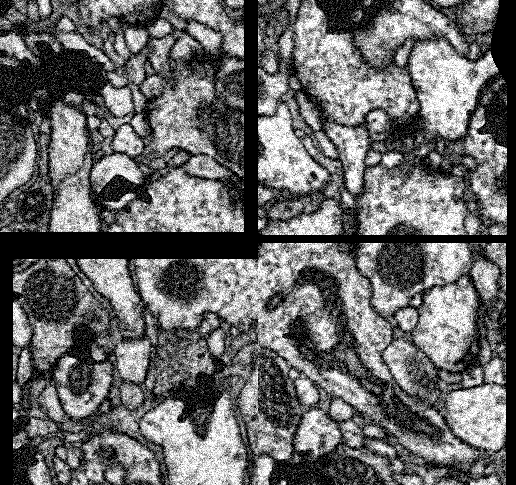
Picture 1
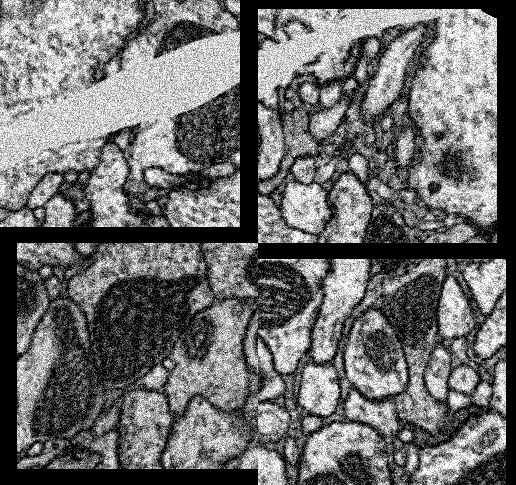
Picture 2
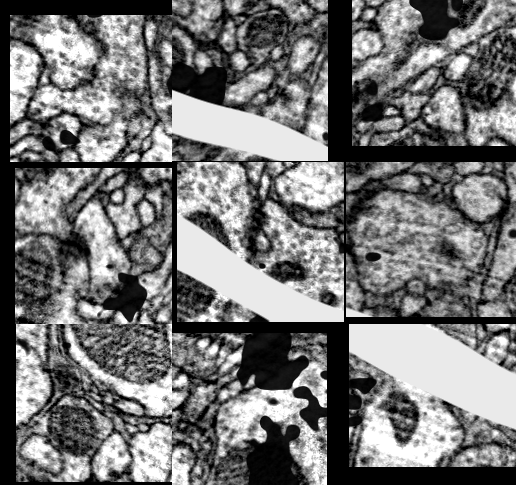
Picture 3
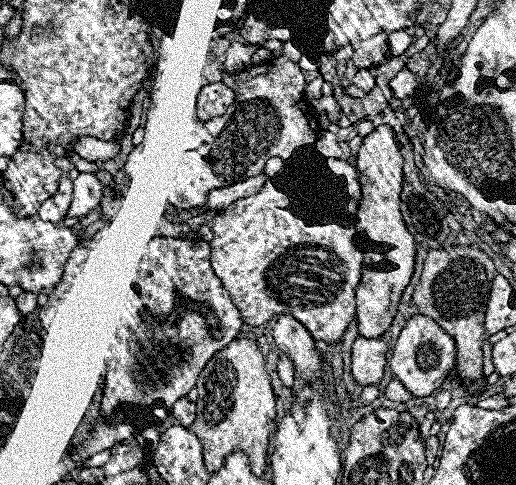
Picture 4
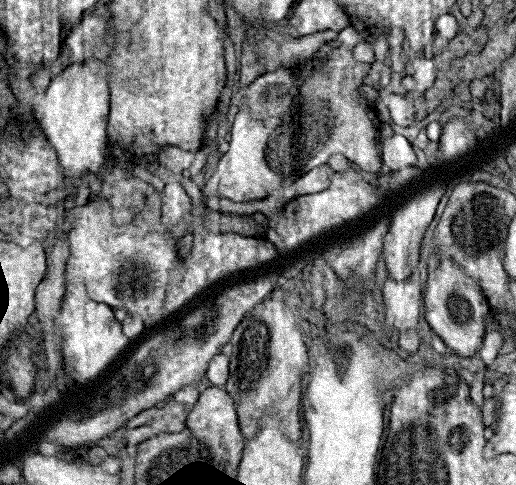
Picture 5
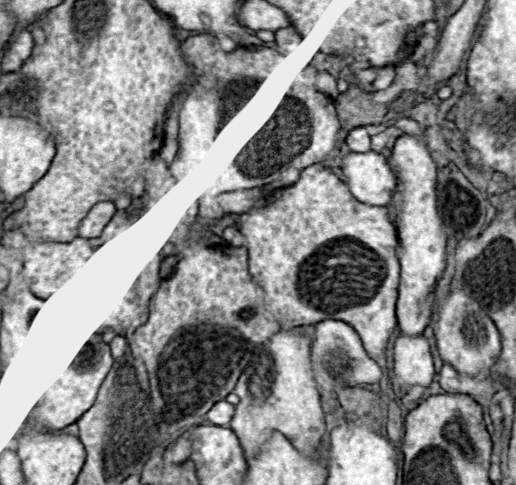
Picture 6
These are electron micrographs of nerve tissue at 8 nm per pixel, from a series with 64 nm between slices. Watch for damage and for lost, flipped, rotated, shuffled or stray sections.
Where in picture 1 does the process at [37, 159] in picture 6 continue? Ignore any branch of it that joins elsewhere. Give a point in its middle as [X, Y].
[448, 87]

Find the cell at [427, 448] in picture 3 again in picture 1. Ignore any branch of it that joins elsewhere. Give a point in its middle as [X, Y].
[204, 456]

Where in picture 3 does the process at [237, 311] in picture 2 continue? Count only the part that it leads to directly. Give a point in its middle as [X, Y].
[499, 91]

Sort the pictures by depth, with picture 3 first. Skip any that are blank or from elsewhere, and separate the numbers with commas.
3, 1, 5, 4, 6, 2

